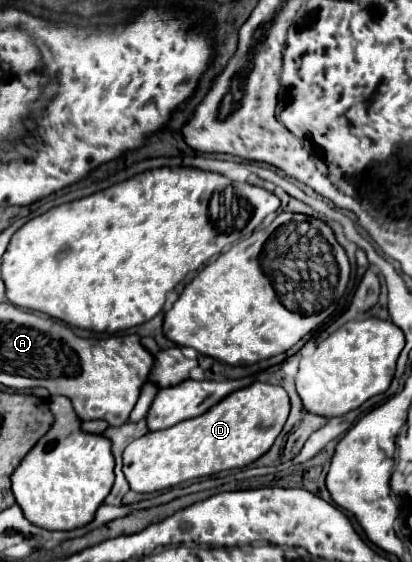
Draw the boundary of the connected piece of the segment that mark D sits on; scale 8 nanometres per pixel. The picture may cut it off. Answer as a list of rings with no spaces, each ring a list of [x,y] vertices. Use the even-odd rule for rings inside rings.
[[[253,381],[249,387],[231,393],[219,405],[211,407],[207,413],[203,413],[195,419],[181,421],[165,431],[151,431],[151,433],[135,439],[123,451],[123,473],[135,493],[153,493],[153,491],[161,491],[161,489],[179,485],[189,479],[215,475],[225,469],[245,467],[269,451],[269,447],[277,439],[277,435],[281,433],[281,429],[287,421],[287,415],[289,415],[289,397],[287,397],[285,389],[279,385]]]

